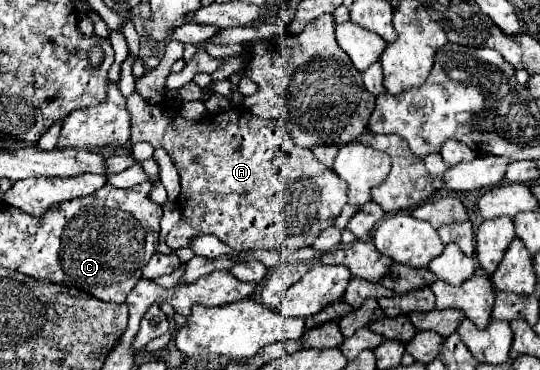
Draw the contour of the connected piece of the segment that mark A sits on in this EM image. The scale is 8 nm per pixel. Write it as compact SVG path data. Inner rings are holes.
M134 91L126 99L128 113L132 117L132 139L130 147L116 147L106 149L98 147L98 153L108 157L116 155L130 155L132 147L140 141L148 141L152 147L162 147L172 157L180 173L182 193L178 197L178 207L182 217L188 223L178 223L166 237L166 243L172 249L188 247L190 239L202 233L216 235L222 243L232 247L234 251L256 251L256 249L274 249L274 247L288 247L290 251L302 249L312 243L318 233L334 223L340 215L342 207L346 205L346 183L324 163L320 163L310 149L298 147L292 143L288 129L280 121L266 121L260 119L248 109L232 107L228 111L204 117L200 121L190 121L182 117L180 109L160 101L152 103L146 101L138 91Z

